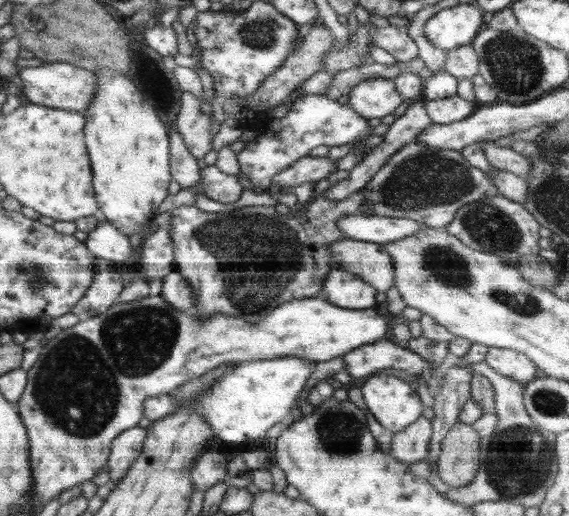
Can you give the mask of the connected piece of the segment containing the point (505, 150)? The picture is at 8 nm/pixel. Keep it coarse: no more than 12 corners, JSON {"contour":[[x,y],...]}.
{"contour":[[481,139],[481,157],[489,167],[528,177],[526,156],[494,140]]}

